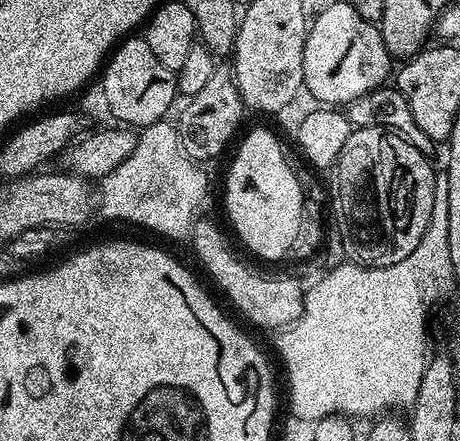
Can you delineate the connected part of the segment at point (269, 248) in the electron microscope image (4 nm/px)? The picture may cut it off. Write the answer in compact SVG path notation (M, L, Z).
M256 127L236 147L236 156L224 179L224 207L236 235L260 259L288 255L302 220L305 188L283 157L285 144L272 131Z

